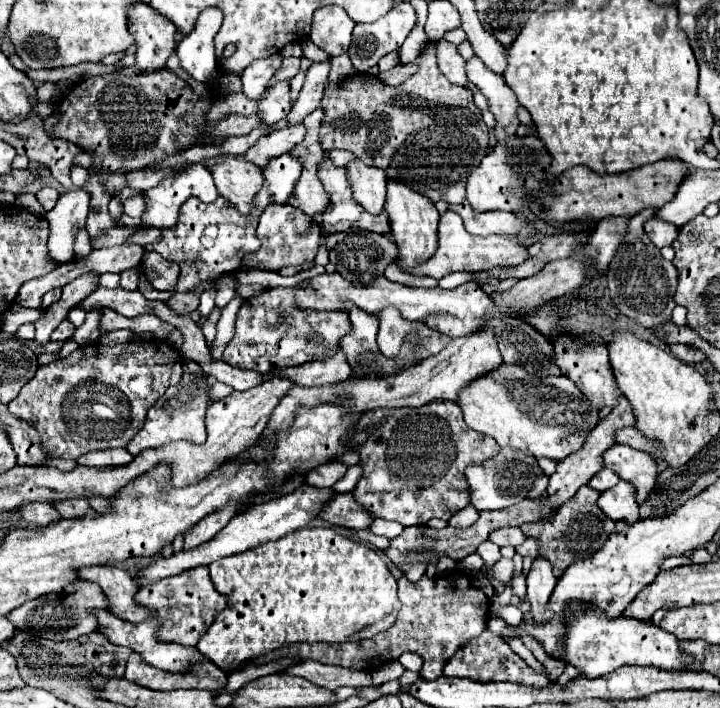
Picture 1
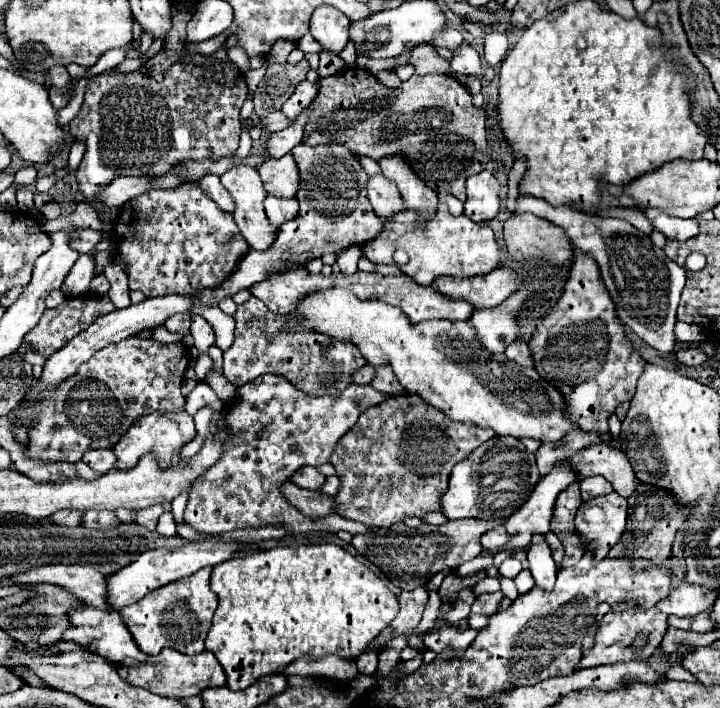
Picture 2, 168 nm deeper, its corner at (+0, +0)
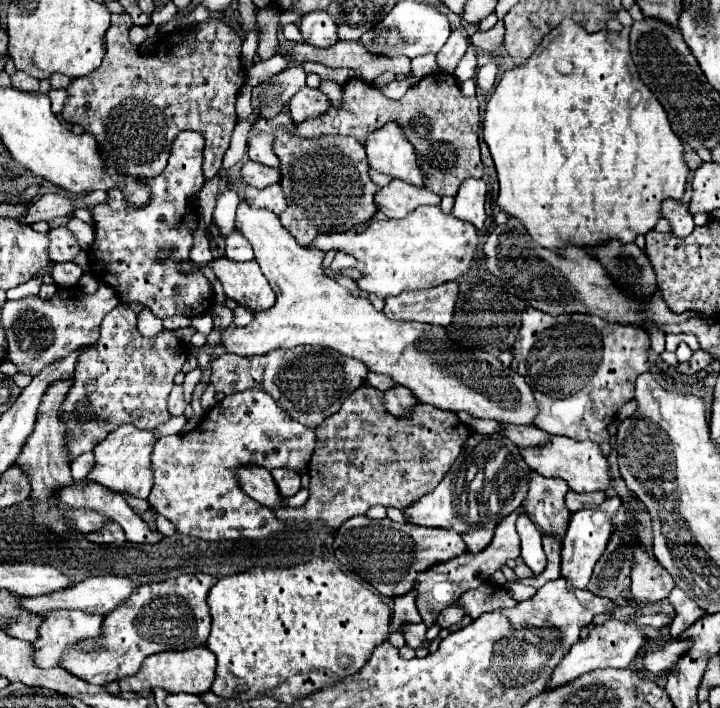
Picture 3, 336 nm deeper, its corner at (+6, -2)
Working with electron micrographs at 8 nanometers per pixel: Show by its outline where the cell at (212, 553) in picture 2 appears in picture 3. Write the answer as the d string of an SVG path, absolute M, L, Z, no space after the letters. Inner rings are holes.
M98 576L98 578L88 578L80 584L74 584L72 588L64 588L64 592L52 592L48 596L32 596L32 598L22 598L20 606L28 612L48 612L48 610L82 610L88 614L100 614L106 616L112 612L116 606L120 606L130 592L134 592L138 584L134 584L130 578L122 576Z

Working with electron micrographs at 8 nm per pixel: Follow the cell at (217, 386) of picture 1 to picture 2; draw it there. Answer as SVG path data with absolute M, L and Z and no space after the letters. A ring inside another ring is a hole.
M198 382L198 386L186 396L186 410L194 416L204 406L214 408L216 412L224 410L224 402L216 396L216 392L212 390L212 386L208 386L206 382Z

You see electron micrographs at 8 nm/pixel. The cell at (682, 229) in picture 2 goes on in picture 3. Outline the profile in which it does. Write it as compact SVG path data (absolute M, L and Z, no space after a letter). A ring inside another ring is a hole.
M692 175L687 179L686 190L680 202L666 202L662 206L662 214L664 218L670 220L672 224L672 234L684 238L694 230L694 222L692 222L692 214L688 212L688 205L692 197L692 186L690 186Z

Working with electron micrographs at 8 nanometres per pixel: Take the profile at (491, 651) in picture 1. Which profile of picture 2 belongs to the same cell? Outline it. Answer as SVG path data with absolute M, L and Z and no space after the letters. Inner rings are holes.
M440 628L434 634L426 634L424 642L426 642L428 650L454 658L454 656L460 656L472 644L476 634L478 634L478 630L474 630L474 628L468 628L464 632L460 632L456 628Z

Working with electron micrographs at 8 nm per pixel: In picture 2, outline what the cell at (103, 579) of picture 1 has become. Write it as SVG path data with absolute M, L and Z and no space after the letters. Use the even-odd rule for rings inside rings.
M50 564L32 568L22 574L14 574L12 578L18 584L58 584L78 596L88 606L112 610L106 598L106 576L94 570L90 564Z

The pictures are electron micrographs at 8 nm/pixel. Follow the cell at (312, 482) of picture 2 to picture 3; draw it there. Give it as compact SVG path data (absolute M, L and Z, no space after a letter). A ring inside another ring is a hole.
M276 468L276 472L272 472L272 478L276 480L278 492L284 498L290 498L300 490L300 474L298 472L292 472L288 468L286 470L284 468Z

